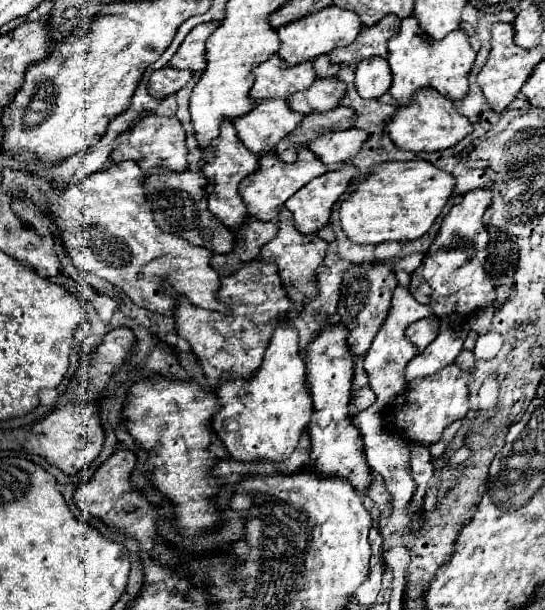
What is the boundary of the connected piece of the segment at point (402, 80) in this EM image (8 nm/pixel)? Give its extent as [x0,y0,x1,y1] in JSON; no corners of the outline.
[389,16,475,106]

